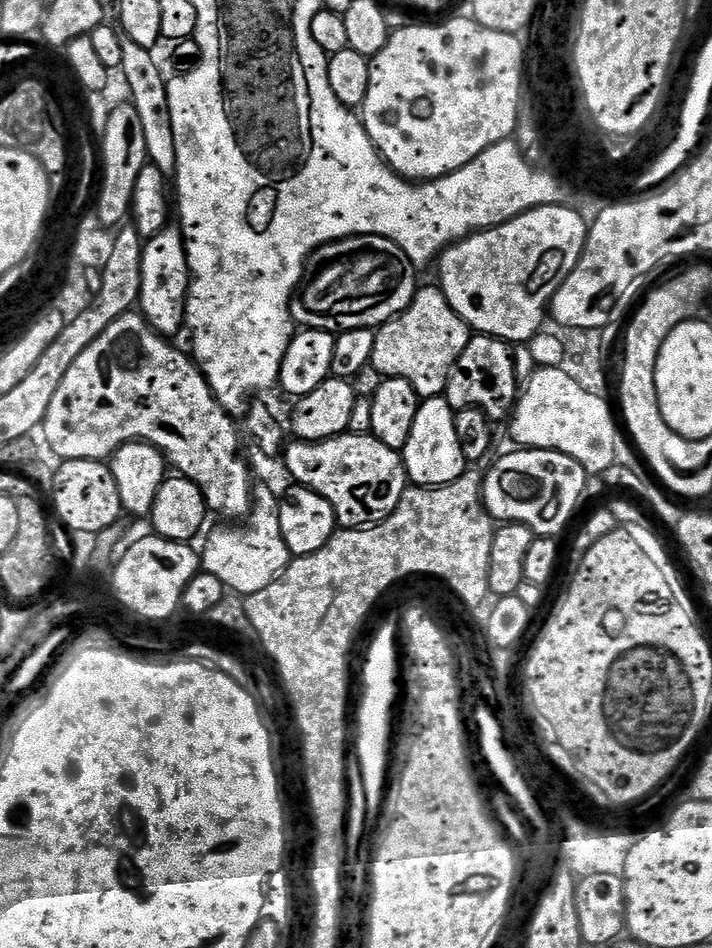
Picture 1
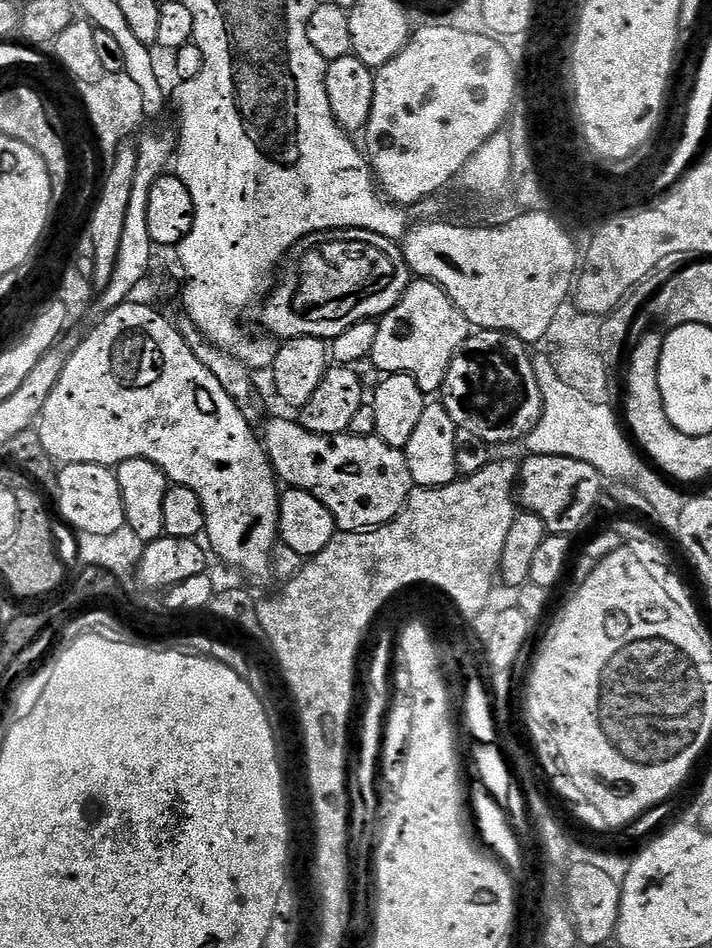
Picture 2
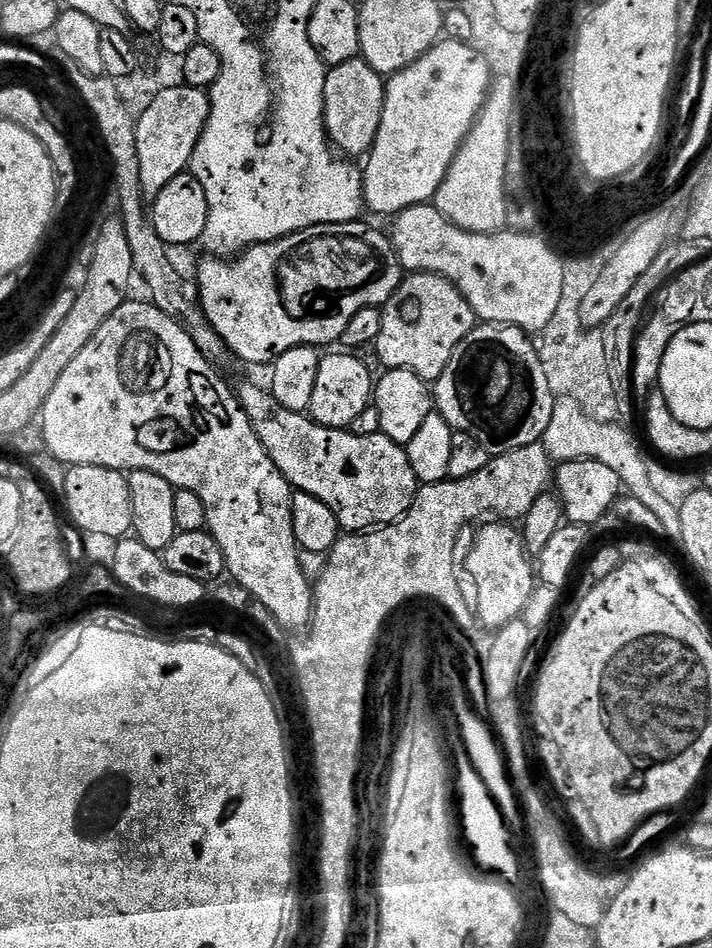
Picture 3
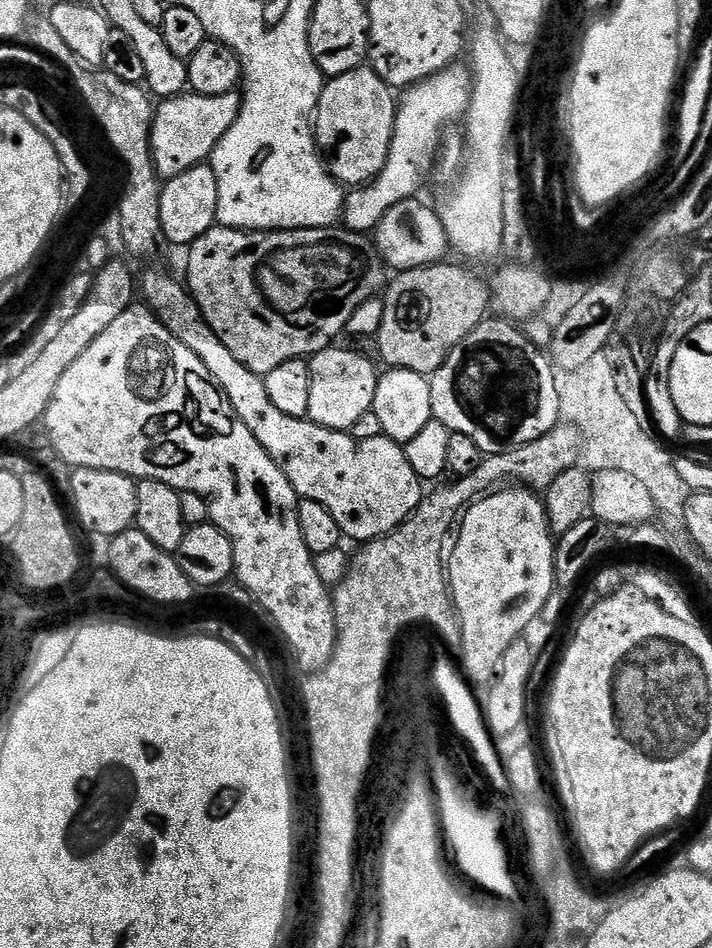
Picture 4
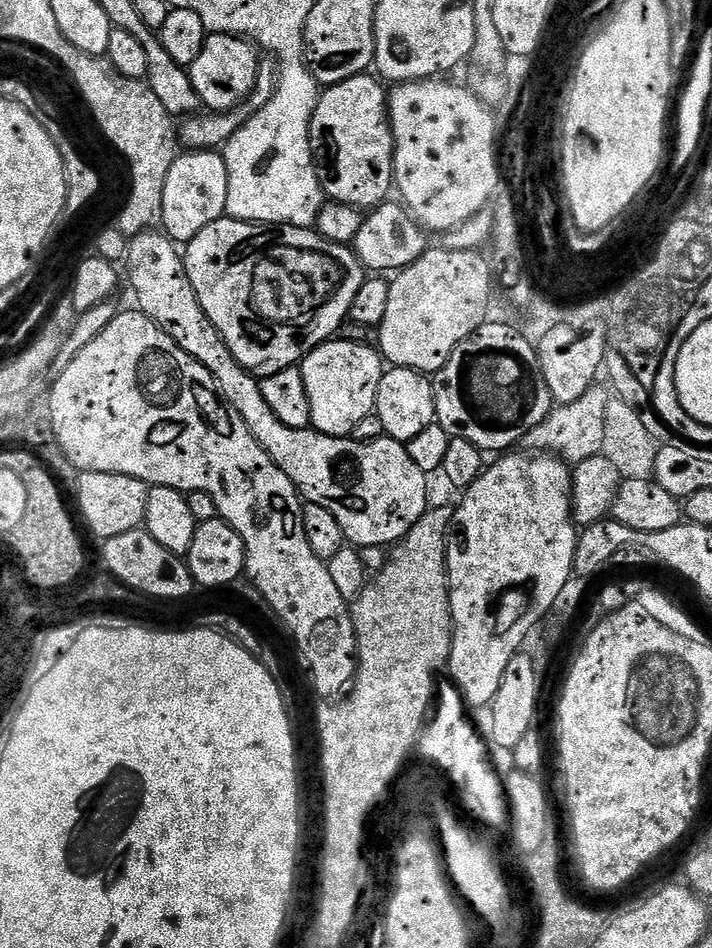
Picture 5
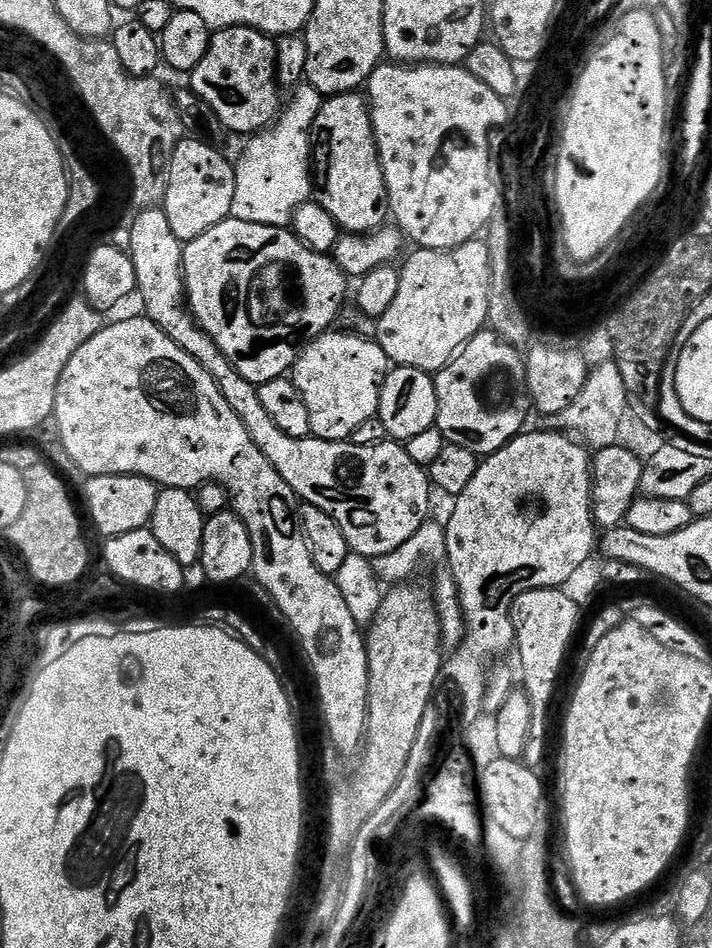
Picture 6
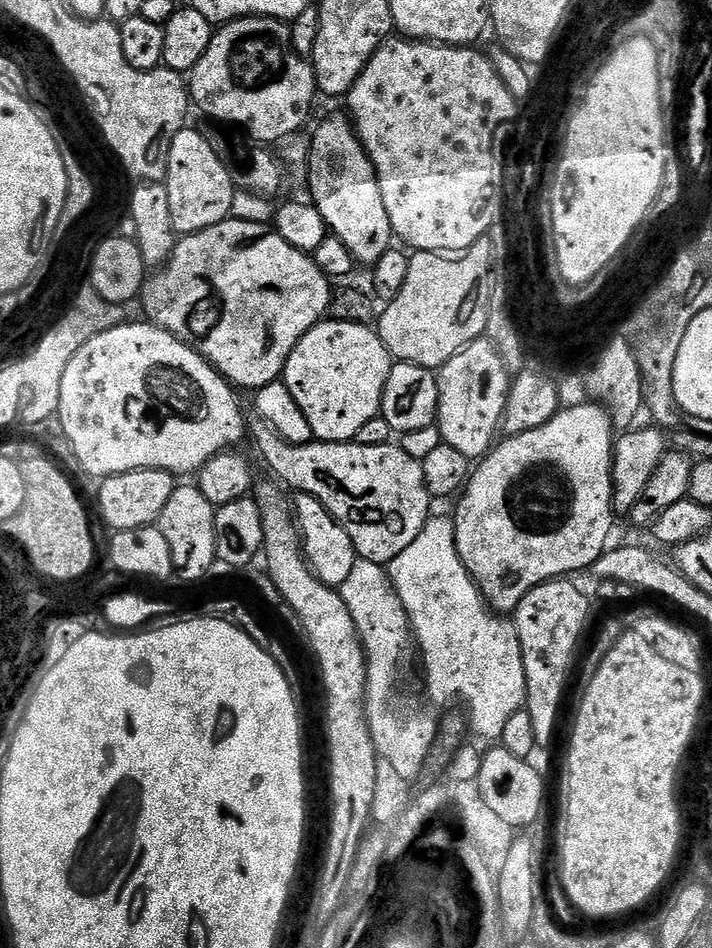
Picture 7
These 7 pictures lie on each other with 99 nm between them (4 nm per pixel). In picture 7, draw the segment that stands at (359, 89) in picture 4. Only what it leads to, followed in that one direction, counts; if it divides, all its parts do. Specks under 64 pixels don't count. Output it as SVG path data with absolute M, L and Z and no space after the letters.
M347 115L332 116L317 126L316 133L313 134L308 144L307 168L308 192L312 195L309 196L310 203L316 207L318 214L322 214L329 233L339 238L342 246L346 246L346 250L357 265L376 264L378 258L382 258L382 254L386 254L388 249L393 247L394 237L390 218L386 214L386 206L382 203L382 186L378 186L378 174L362 142L356 137L356 129L353 128L352 121Z

